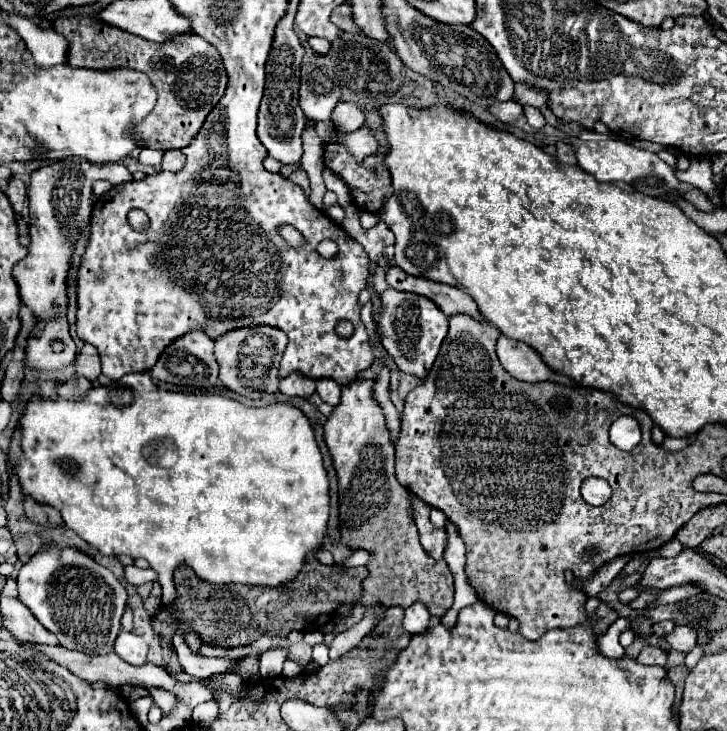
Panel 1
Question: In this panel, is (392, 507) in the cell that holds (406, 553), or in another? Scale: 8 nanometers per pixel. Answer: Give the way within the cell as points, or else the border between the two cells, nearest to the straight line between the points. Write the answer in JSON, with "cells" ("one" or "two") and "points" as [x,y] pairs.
{"cells":"one","points":[[405,551]]}

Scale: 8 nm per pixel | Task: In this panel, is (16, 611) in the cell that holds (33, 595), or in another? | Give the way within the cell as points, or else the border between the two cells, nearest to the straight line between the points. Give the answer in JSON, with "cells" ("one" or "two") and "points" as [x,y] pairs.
{"cells":"two","points":[[19,597],[19,600],[33,612],[35,618],[57,637],[61,646]]}

